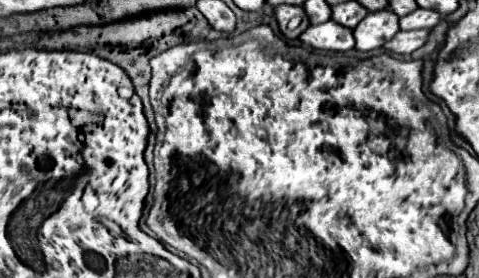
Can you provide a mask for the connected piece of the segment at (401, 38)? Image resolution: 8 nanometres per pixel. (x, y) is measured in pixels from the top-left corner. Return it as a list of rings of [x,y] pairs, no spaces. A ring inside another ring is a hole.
[[[405,30],[405,32],[397,32],[393,40],[389,40],[385,44],[385,50],[387,52],[393,52],[393,54],[413,54],[415,50],[419,50],[427,40],[429,40],[429,34],[431,30]]]

